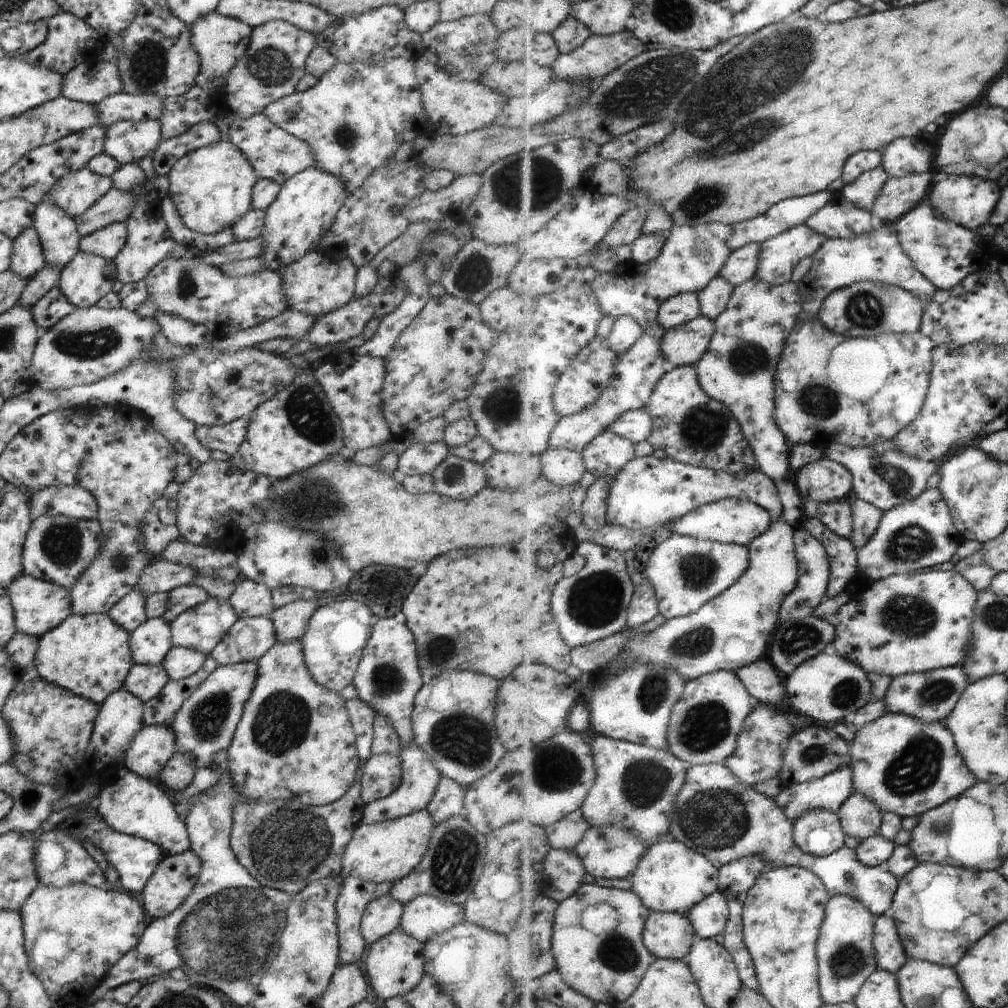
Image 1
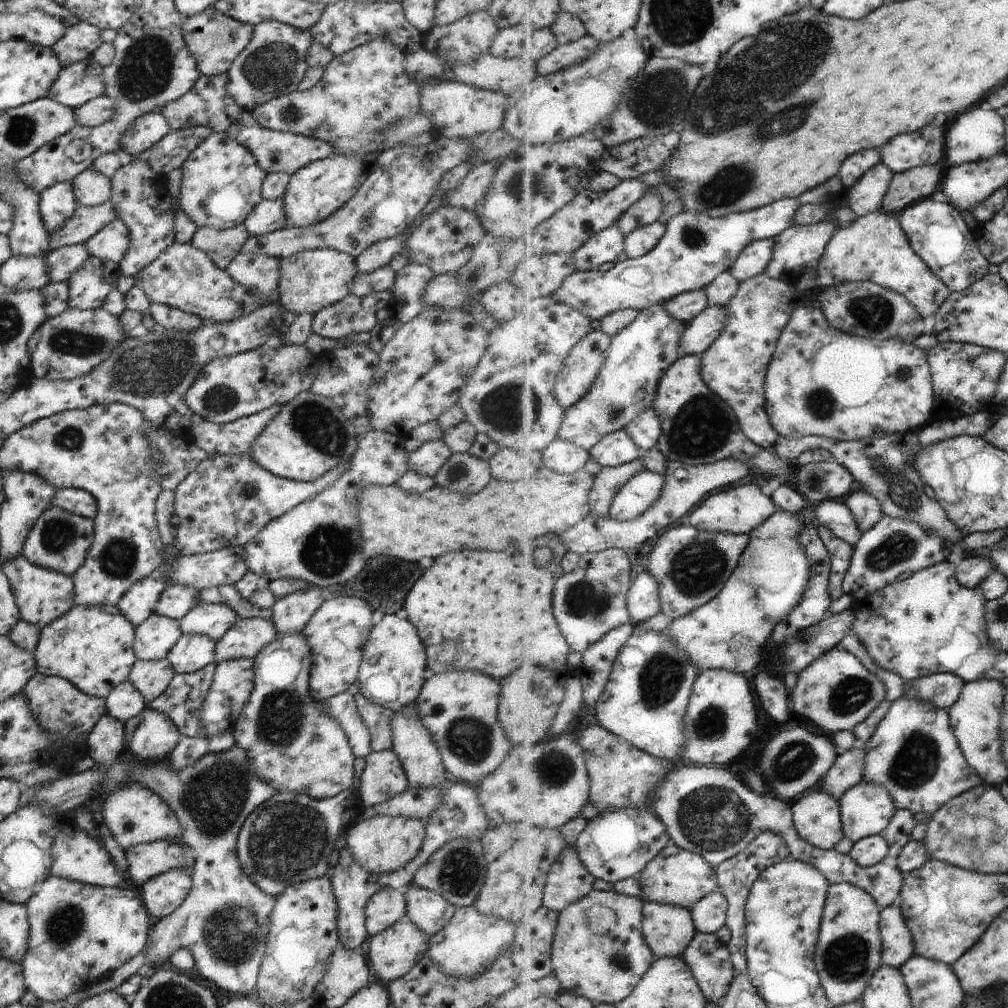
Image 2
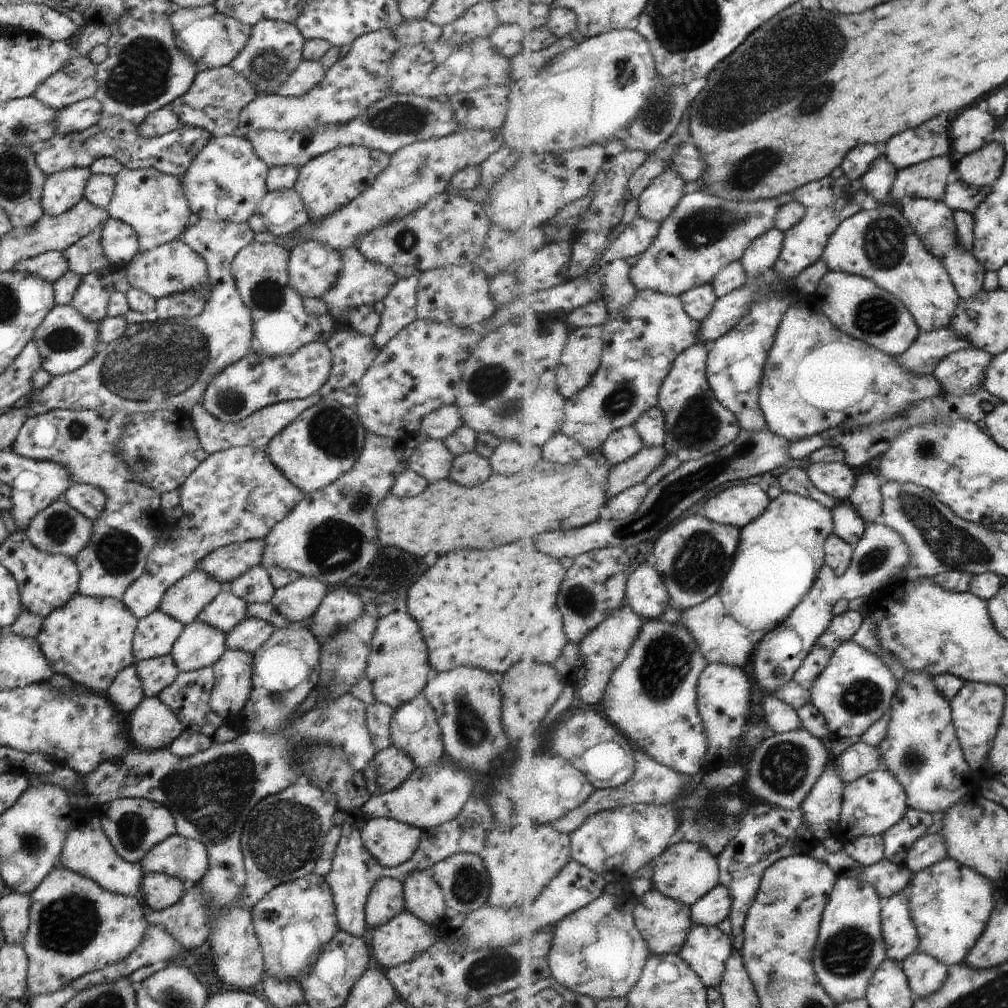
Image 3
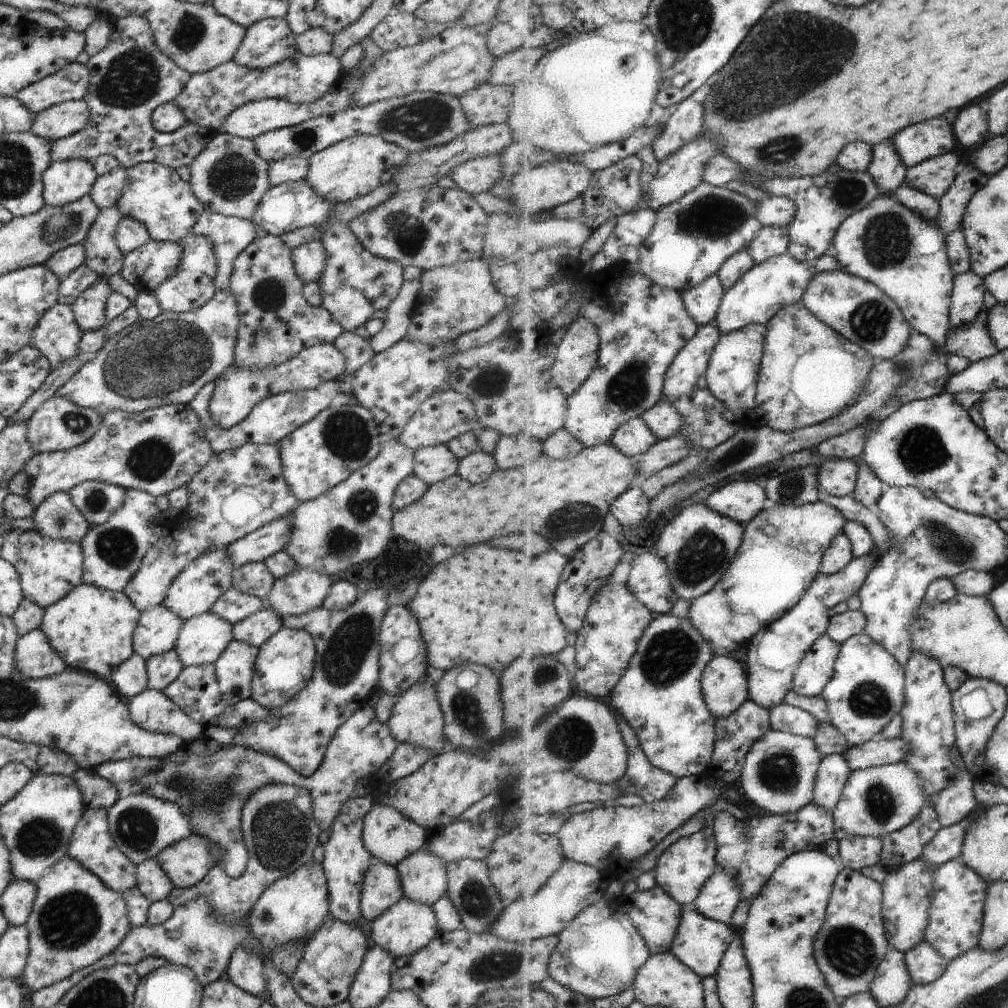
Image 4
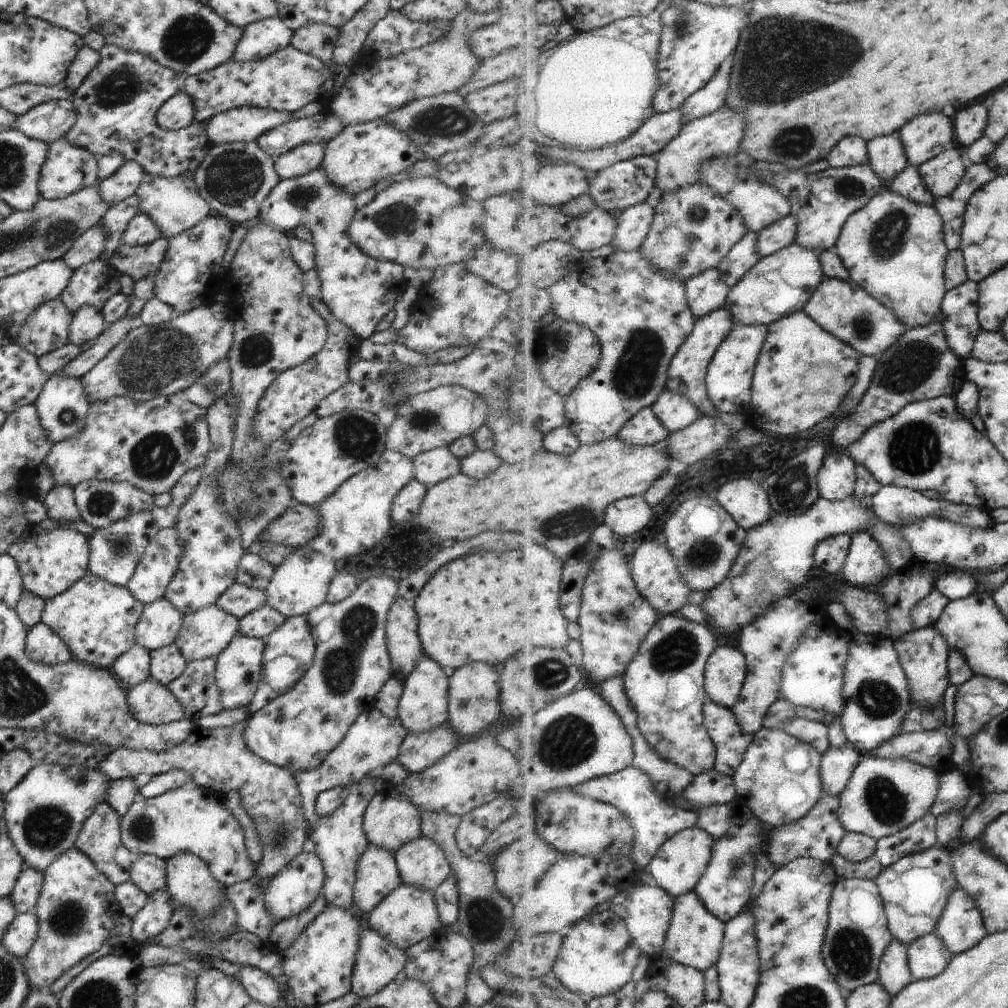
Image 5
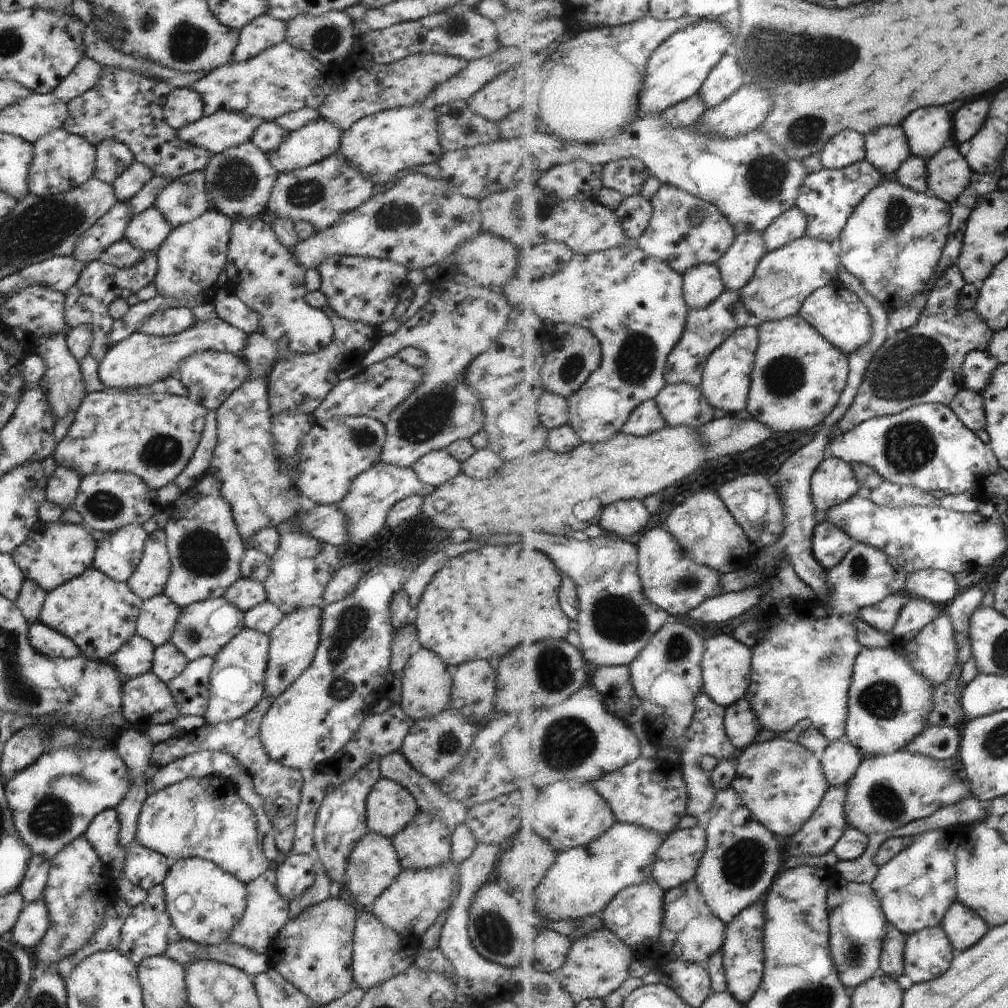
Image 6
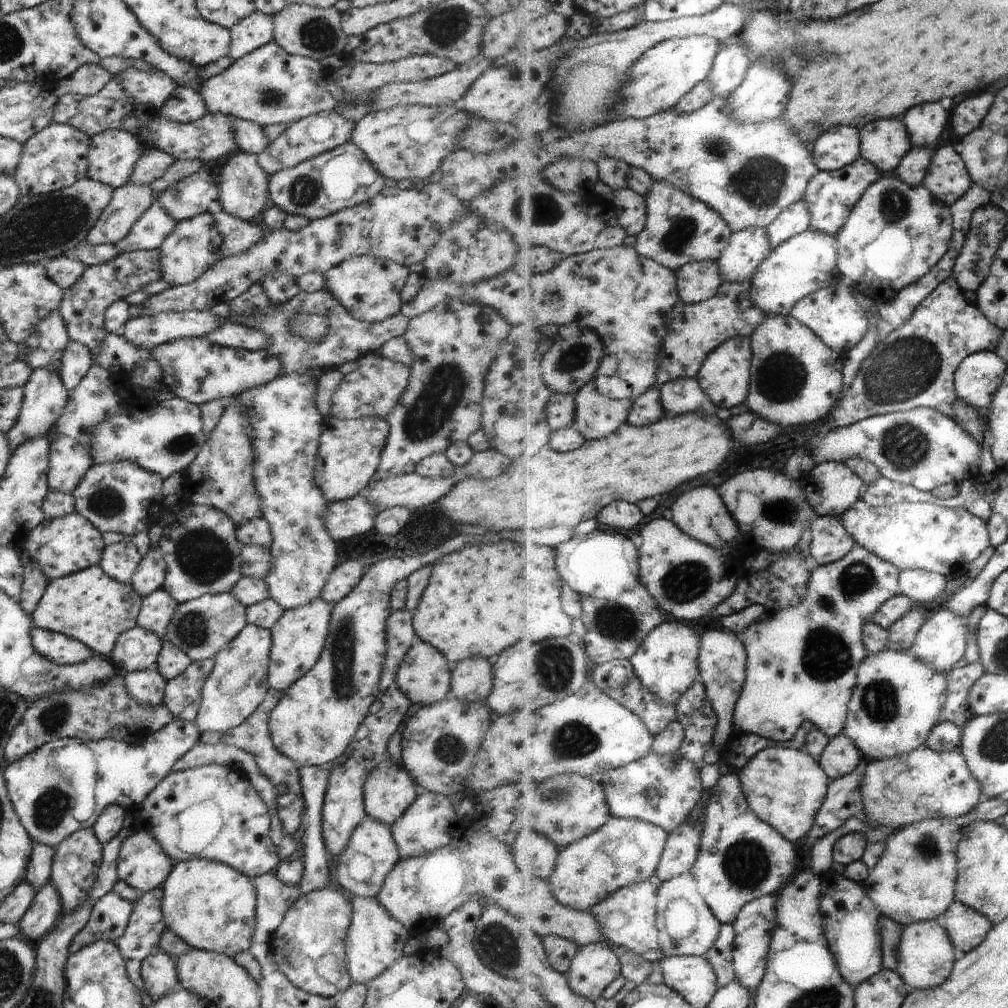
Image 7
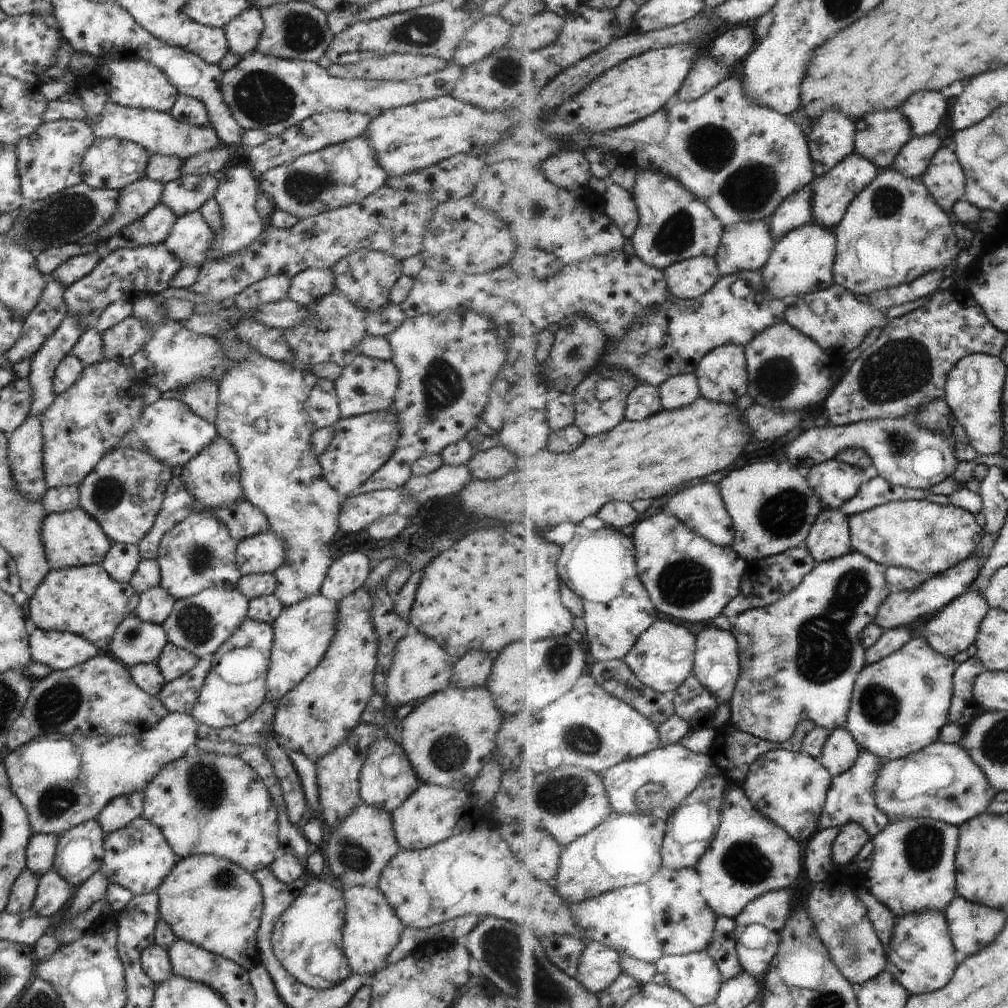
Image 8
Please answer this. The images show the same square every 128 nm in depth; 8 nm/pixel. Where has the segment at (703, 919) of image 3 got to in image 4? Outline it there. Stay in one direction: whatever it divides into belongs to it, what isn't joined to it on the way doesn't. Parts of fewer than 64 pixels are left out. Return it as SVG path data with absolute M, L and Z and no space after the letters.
M719 867L703 886L694 909L711 918L711 920L731 924L733 914L742 900L742 890L739 882L733 878L731 872Z

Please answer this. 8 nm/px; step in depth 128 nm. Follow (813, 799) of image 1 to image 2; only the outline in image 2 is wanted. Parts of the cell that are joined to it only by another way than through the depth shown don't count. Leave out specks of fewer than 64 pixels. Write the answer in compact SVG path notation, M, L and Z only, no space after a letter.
M862 747L845 751L819 785L823 792L841 800L843 794L865 781L866 754Z

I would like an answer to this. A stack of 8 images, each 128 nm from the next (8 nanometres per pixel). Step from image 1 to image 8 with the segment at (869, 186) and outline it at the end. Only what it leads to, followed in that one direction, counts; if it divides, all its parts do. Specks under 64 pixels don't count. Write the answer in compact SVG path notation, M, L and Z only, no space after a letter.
M881 110L855 121L855 153L866 156L880 169L893 167L903 147L914 137L911 121L902 110Z

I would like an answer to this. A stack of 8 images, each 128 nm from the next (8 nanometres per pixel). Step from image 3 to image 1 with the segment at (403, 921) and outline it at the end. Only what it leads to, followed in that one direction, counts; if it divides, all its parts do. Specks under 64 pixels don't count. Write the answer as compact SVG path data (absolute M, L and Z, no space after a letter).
M400 928L380 938L369 946L369 952L362 960L360 966L369 978L369 984L377 995L378 1001L385 1002L395 996L403 996L409 990L417 986L417 982L423 978L423 949L424 944L415 940L409 934L405 934Z

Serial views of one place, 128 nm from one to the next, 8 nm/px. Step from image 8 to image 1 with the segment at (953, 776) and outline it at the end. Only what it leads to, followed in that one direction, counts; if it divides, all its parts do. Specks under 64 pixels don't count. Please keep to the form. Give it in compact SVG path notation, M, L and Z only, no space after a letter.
M854 791L839 809L843 832L847 836L866 839L881 828L884 812L865 794Z

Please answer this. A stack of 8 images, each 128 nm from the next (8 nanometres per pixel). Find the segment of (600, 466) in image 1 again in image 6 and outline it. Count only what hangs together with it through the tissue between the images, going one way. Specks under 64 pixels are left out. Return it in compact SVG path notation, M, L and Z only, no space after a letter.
M655 398L653 400L646 400L634 410L634 413L630 416L630 420L624 426L625 430L623 432L645 436L645 434L663 430L667 425L666 418L663 418L662 411Z

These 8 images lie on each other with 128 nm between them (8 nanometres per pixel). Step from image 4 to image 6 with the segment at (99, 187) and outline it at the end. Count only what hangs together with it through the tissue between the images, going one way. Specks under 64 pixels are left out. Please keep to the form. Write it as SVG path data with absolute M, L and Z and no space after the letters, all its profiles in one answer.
M135 161L129 166L127 170L123 170L113 182L111 182L111 190L117 202L125 202L134 194L137 194L146 182L149 182L153 177L151 170L147 166Z

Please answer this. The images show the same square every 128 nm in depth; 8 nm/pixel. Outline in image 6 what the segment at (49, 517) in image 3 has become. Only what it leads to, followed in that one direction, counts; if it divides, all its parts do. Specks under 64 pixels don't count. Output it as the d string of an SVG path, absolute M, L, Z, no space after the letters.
M56 466L55 470L51 472L49 480L46 481L45 500L64 509L71 508L73 498L75 498L75 494L78 494L79 482L80 478L75 470Z

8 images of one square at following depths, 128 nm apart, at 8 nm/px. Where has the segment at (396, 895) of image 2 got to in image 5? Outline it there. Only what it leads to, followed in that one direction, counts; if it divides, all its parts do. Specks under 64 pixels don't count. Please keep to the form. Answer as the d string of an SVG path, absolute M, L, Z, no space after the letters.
M371 844L359 856L355 866L352 902L363 912L371 912L387 894L400 885L393 853Z

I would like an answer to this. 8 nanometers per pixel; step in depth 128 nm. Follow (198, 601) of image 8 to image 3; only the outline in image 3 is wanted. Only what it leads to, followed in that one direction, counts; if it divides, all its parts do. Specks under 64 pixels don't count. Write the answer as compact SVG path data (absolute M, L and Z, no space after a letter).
M191 621L187 626L183 625L169 656L179 672L211 667L224 654L225 636L204 622Z

